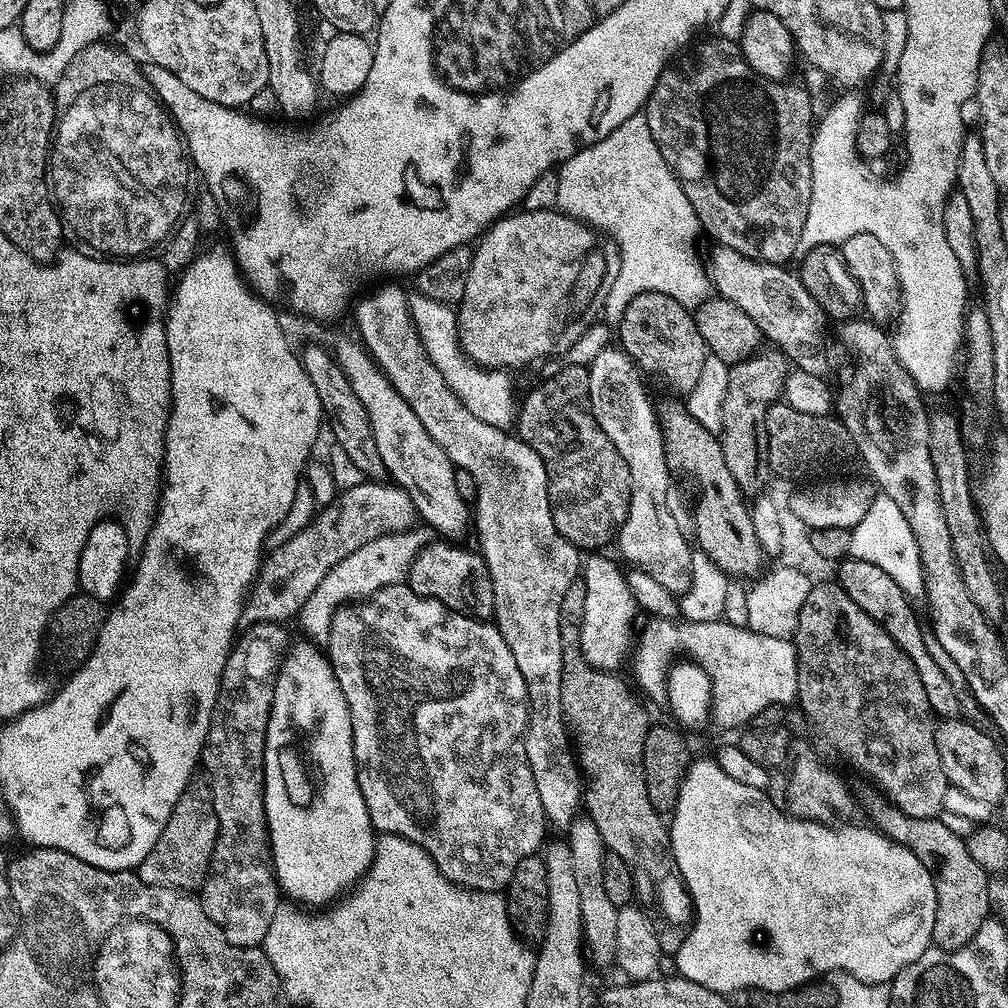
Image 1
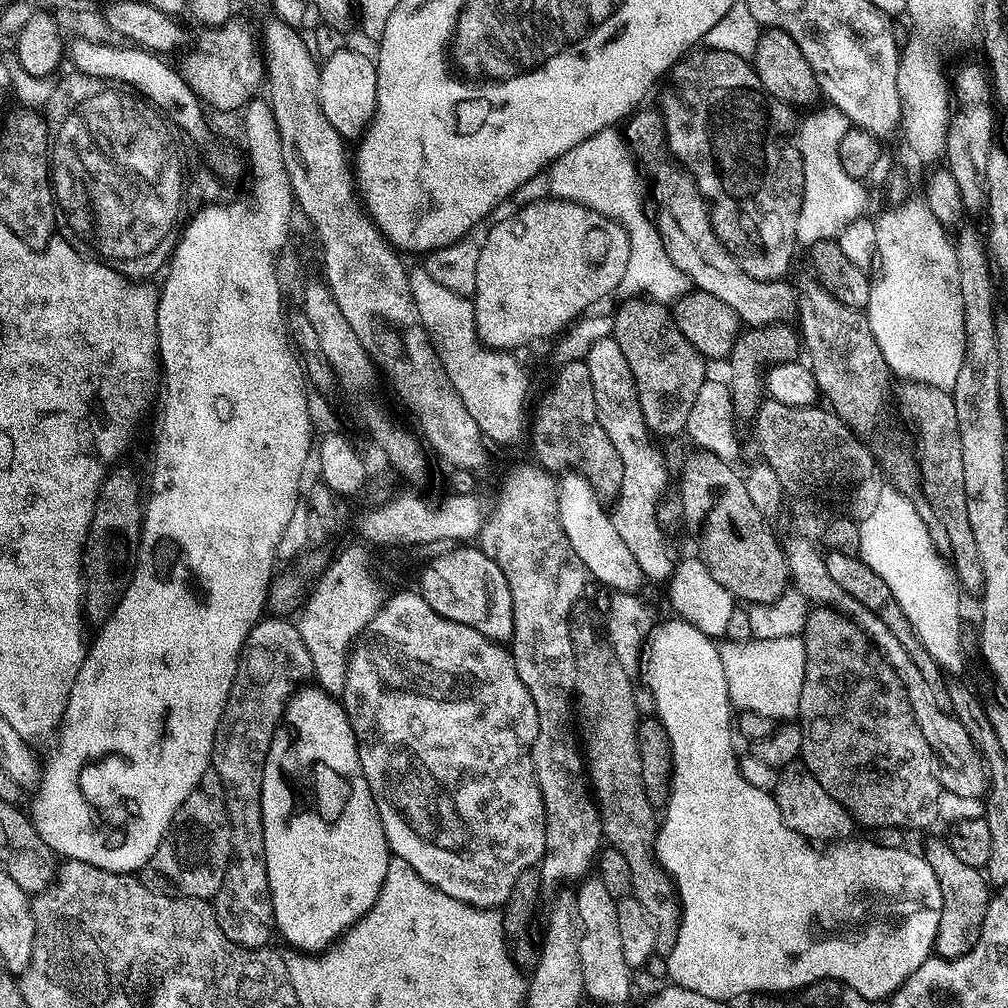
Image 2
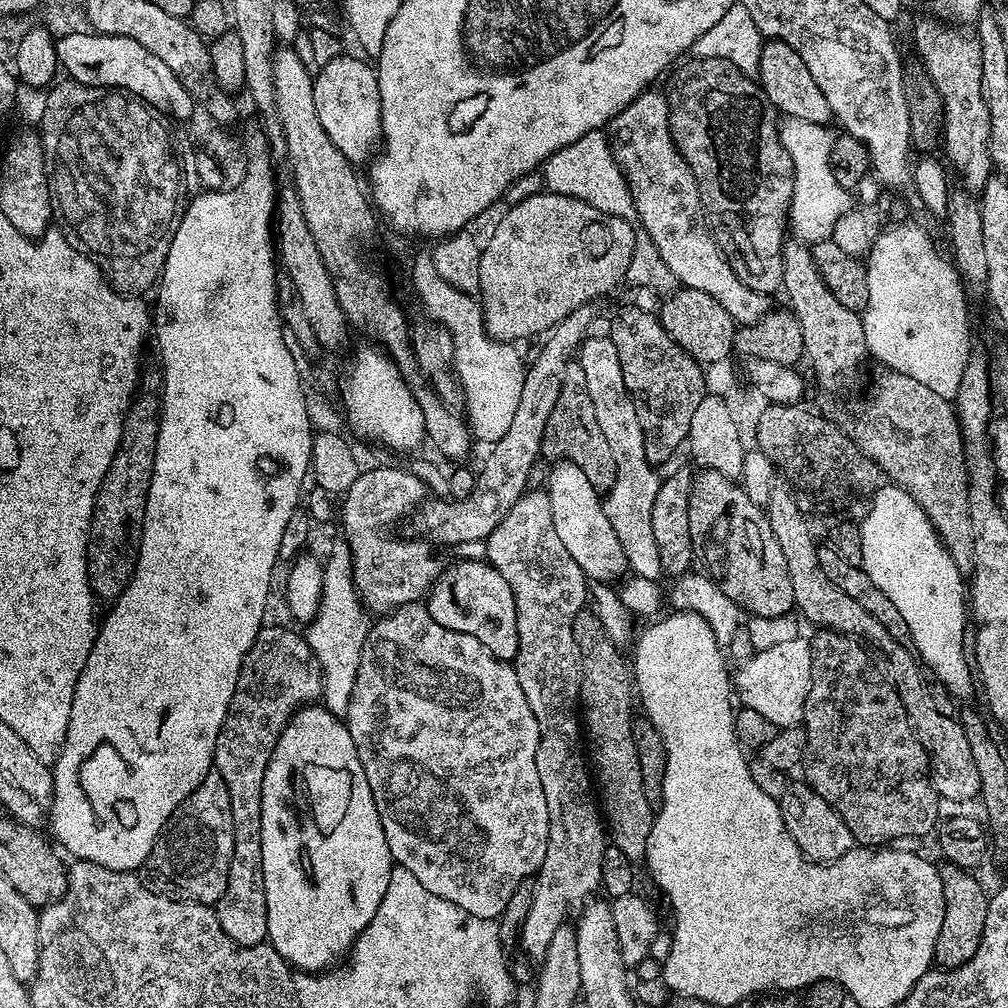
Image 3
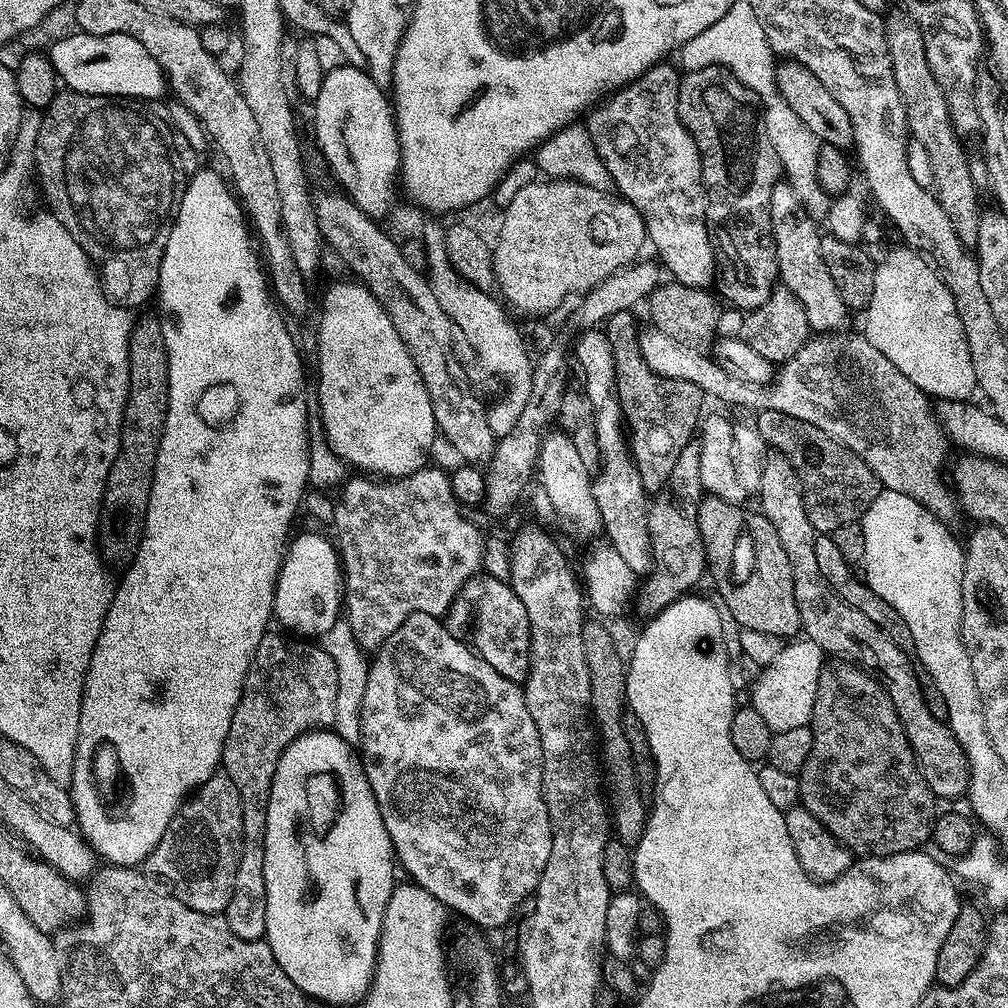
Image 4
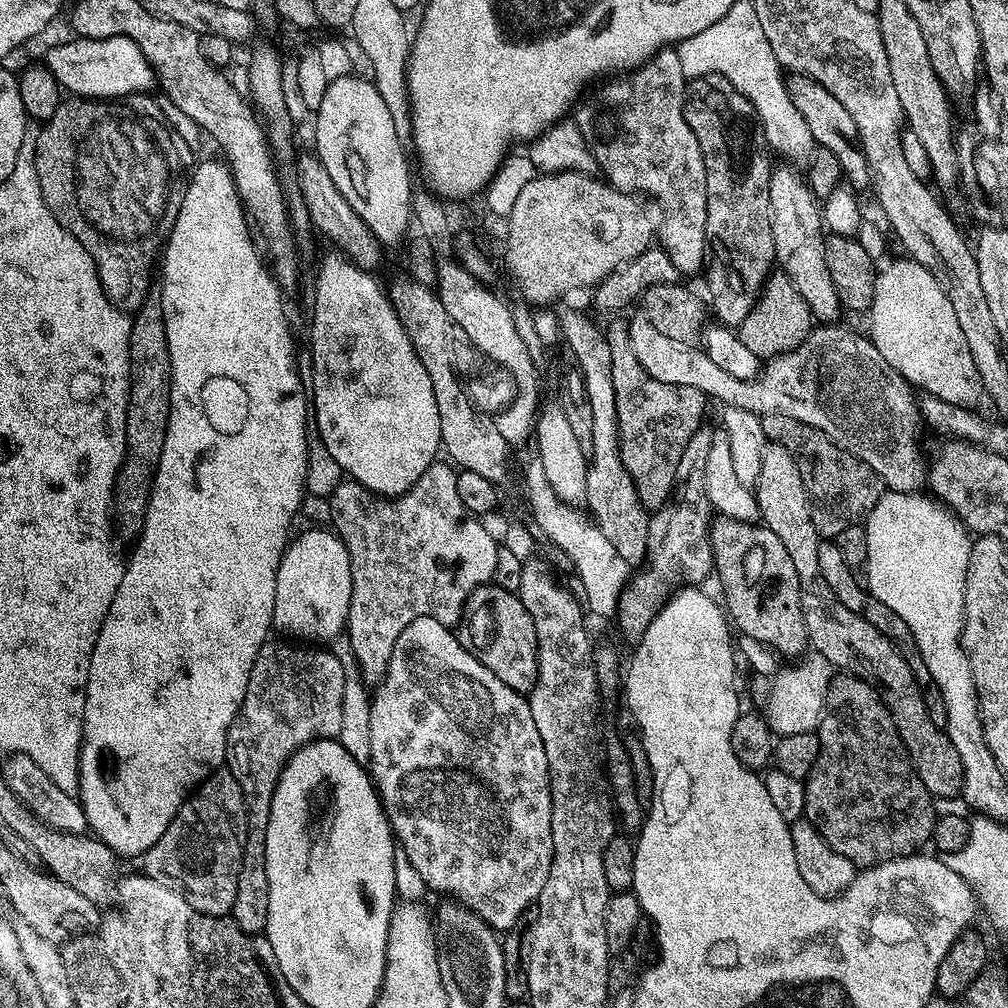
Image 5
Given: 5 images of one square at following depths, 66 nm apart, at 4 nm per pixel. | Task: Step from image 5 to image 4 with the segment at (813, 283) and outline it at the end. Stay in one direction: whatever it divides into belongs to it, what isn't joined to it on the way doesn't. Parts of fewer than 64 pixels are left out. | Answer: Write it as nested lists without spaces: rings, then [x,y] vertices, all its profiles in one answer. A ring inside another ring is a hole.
[[[777,182],[772,187],[770,198],[770,218],[772,219],[772,241],[777,252],[777,270],[779,283],[802,302],[802,310],[806,310],[806,322],[809,329],[816,334],[836,334],[847,322],[850,309],[842,302],[842,294],[838,294],[838,286],[834,286],[834,278],[830,278],[830,270],[826,270],[826,262],[822,262],[820,249],[821,229],[808,216],[800,199],[787,182]]]

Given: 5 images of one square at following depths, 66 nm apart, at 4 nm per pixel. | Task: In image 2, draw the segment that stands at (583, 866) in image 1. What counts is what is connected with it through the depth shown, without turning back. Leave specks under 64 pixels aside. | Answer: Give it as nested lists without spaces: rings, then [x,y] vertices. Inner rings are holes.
[[[588,874],[579,881],[575,889],[576,918],[580,934],[580,965],[584,990],[589,997],[593,996],[602,1004],[620,1004],[632,992],[632,969],[622,955],[622,933],[618,930],[618,906],[616,899],[602,886],[600,877]]]

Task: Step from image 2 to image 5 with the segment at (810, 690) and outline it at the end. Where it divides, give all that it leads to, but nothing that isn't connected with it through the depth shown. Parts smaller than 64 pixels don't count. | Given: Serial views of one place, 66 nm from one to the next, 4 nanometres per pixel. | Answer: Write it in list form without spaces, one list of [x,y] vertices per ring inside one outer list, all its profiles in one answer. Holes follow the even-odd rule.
[[[836,674],[829,679],[826,698],[824,699],[824,713],[820,715],[820,726],[815,731],[820,739],[820,749],[807,780],[804,781],[804,793],[806,802],[804,803],[804,816],[826,838],[830,850],[838,850],[842,858],[850,858],[850,862],[861,869],[871,868],[873,864],[881,864],[887,860],[897,860],[903,856],[915,856],[921,851],[923,844],[927,845],[932,839],[932,828],[938,819],[938,812],[932,809],[934,797],[926,790],[922,778],[918,778],[916,769],[912,766],[912,761],[908,758],[908,752],[904,744],[900,741],[898,730],[886,710],[886,706],[880,701],[880,693],[872,687],[866,680],[851,674]]]

